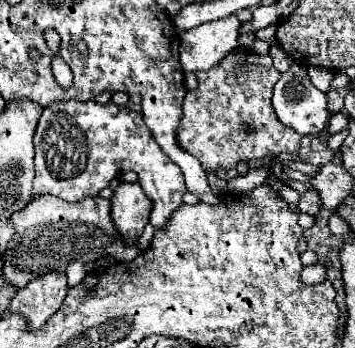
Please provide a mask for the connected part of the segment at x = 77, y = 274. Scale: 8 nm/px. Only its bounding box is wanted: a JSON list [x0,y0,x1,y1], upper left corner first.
[67,262,87,286]

